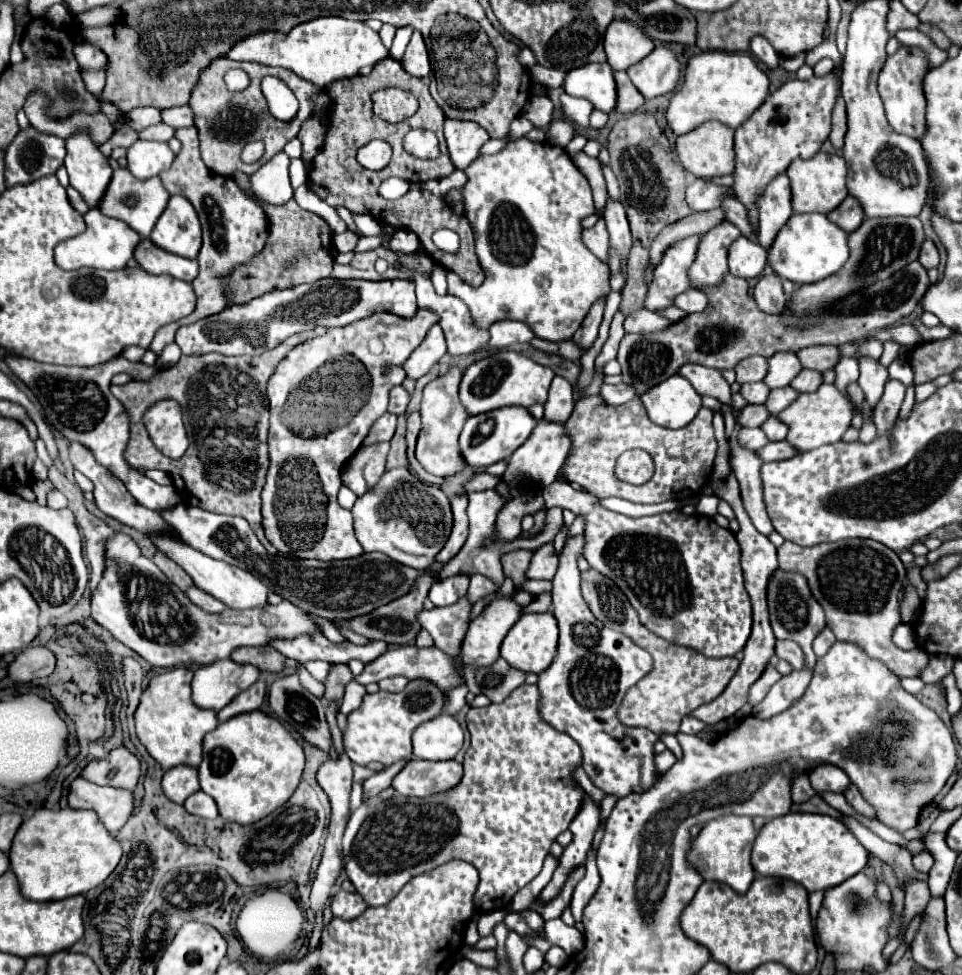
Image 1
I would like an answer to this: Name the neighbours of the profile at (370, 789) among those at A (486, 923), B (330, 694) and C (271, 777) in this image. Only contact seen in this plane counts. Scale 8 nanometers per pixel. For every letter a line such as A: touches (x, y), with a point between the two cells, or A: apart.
A: apart
B: apart
C: apart

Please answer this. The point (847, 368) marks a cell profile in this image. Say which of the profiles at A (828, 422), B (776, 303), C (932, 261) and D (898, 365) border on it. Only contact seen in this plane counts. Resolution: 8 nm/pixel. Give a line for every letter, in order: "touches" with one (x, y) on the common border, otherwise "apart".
A: touches (839, 389)
B: apart
C: apart
D: apart

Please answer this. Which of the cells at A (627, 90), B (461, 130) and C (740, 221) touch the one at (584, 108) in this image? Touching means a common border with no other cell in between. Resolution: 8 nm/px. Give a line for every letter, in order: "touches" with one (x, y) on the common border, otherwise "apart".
A: apart
B: apart
C: apart

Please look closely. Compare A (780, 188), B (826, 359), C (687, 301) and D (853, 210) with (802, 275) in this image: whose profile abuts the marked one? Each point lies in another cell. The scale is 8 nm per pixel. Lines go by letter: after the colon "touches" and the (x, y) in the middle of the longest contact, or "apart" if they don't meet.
A: touches (779, 230)
B: apart
C: apart
D: touches (837, 225)

